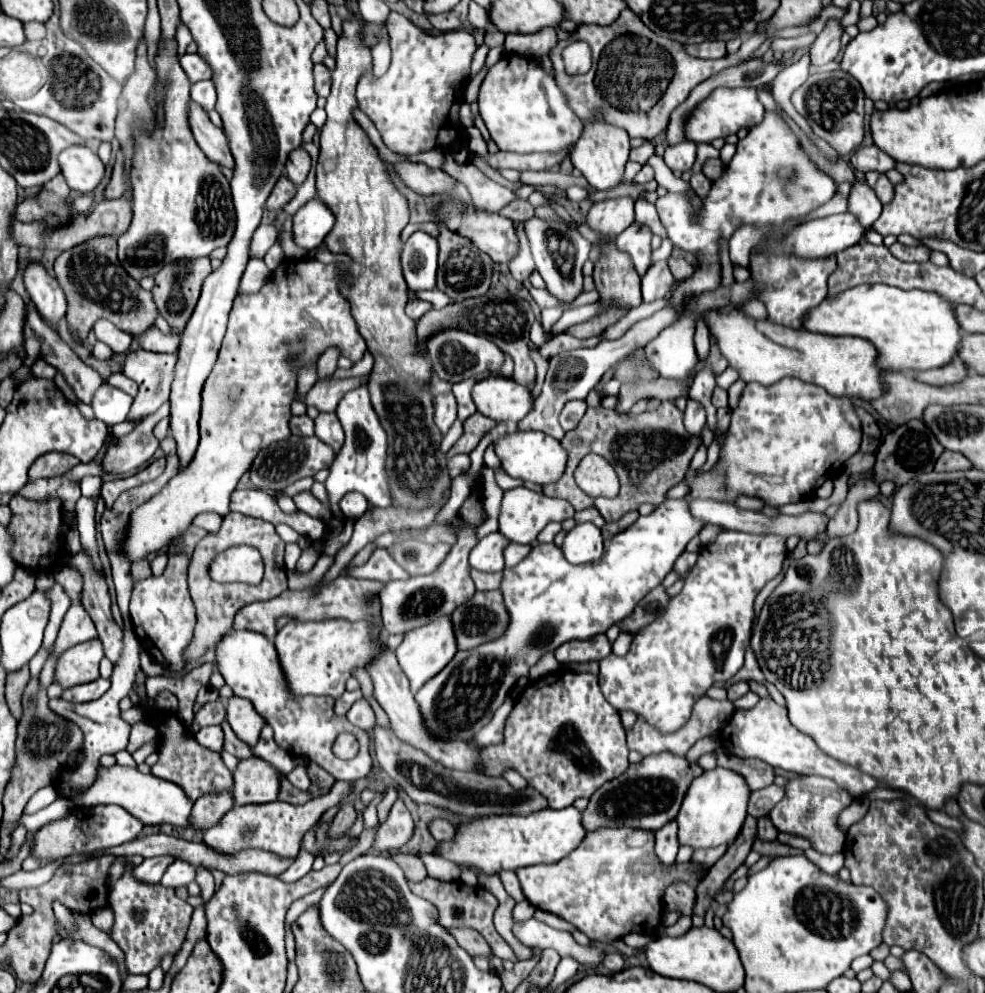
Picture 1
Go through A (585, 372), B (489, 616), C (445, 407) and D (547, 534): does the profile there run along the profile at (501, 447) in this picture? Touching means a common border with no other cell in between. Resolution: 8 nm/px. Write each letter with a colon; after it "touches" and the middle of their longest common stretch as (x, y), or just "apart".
A: touches (538, 430)
B: apart
C: apart
D: apart

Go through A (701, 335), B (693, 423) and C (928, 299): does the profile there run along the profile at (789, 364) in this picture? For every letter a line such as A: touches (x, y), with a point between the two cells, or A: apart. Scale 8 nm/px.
A: touches (706, 326)
B: apart
C: touches (850, 336)

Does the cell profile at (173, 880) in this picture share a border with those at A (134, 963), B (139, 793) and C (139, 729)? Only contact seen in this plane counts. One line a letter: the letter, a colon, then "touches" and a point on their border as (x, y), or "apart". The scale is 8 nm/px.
A: touches (167, 886)
B: apart
C: apart

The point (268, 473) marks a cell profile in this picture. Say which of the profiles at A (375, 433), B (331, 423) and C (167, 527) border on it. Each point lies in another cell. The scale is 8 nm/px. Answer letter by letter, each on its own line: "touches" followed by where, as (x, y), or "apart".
A: touches (332, 461)
B: touches (326, 443)
C: touches (265, 448)

